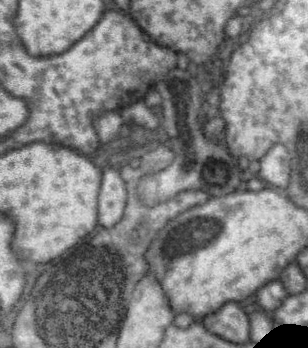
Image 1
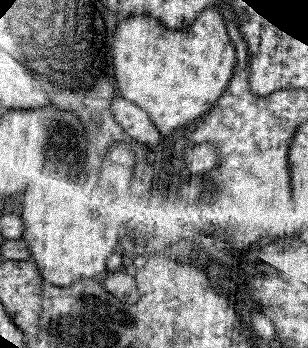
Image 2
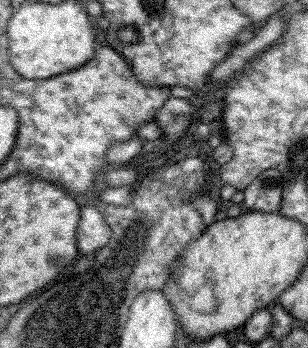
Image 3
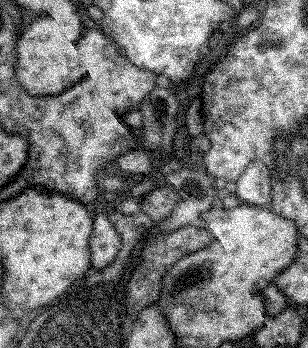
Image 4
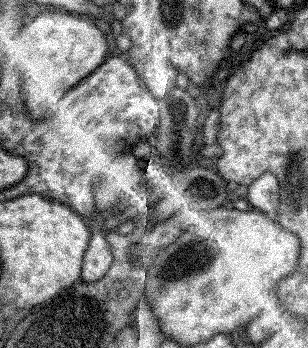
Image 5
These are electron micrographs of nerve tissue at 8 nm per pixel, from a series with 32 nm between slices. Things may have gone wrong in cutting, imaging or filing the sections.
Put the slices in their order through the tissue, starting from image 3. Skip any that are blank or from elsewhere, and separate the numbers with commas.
3, 4, 5, 1, 2

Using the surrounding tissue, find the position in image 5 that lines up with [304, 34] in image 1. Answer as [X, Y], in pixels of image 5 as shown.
[306, 60]

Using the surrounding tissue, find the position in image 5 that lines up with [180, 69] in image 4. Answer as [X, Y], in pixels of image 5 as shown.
[202, 69]

